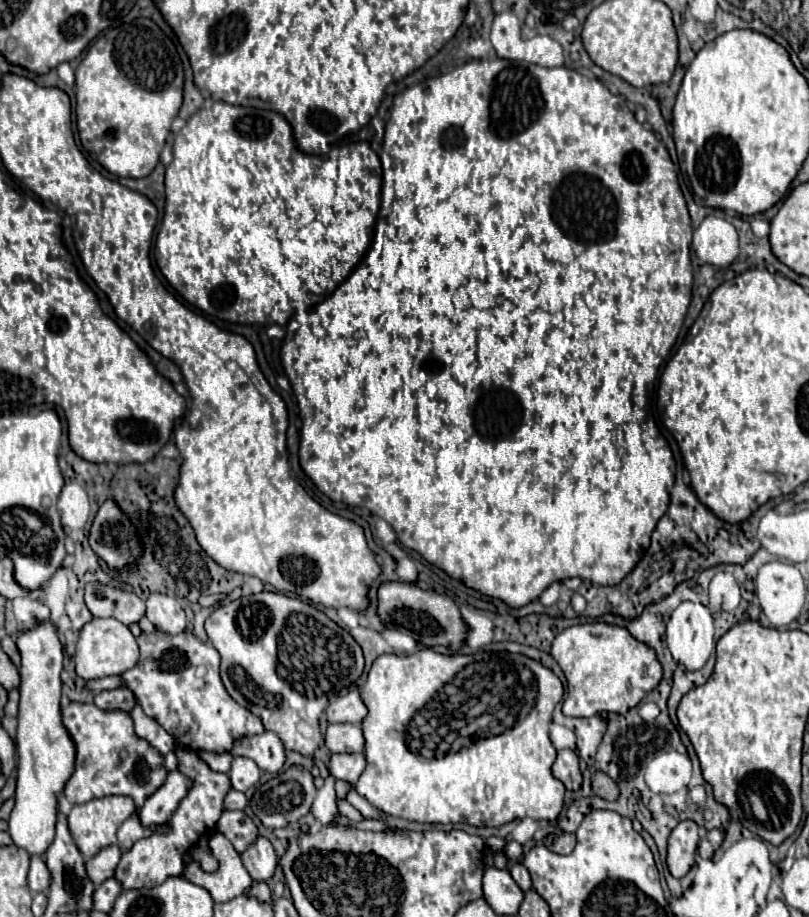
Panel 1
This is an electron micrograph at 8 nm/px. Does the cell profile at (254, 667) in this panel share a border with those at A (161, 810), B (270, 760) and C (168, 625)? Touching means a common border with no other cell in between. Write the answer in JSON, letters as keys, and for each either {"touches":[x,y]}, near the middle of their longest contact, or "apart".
{"A":"apart","B":{"touches":[279,739]},"C":"apart"}

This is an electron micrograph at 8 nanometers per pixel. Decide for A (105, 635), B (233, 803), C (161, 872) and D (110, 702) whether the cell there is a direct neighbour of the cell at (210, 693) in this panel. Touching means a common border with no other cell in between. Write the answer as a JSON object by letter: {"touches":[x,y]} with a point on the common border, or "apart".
{"A":{"touches":[138,657]},"B":"apart","C":{"touches":[187,747]},"D":{"touches":[133,692]}}

